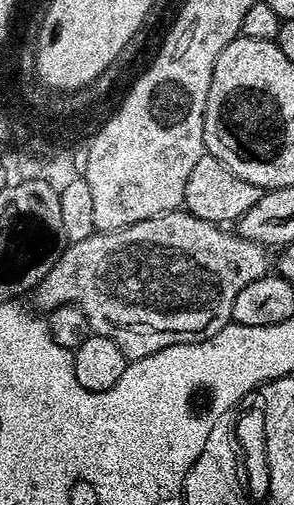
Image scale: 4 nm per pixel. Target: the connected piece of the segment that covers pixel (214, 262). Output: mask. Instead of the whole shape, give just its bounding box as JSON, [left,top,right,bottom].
[33,211,269,359]

